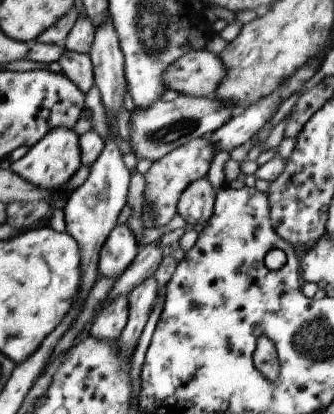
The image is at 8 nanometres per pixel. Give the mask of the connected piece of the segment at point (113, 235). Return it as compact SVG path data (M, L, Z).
M128 223L112 227L97 258L98 276L118 278L134 260L137 251L138 243Z

